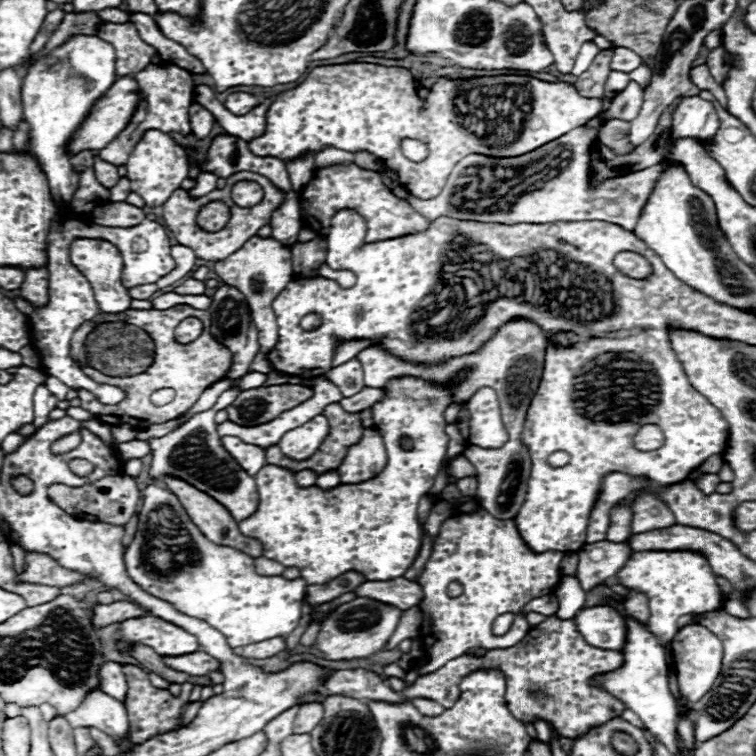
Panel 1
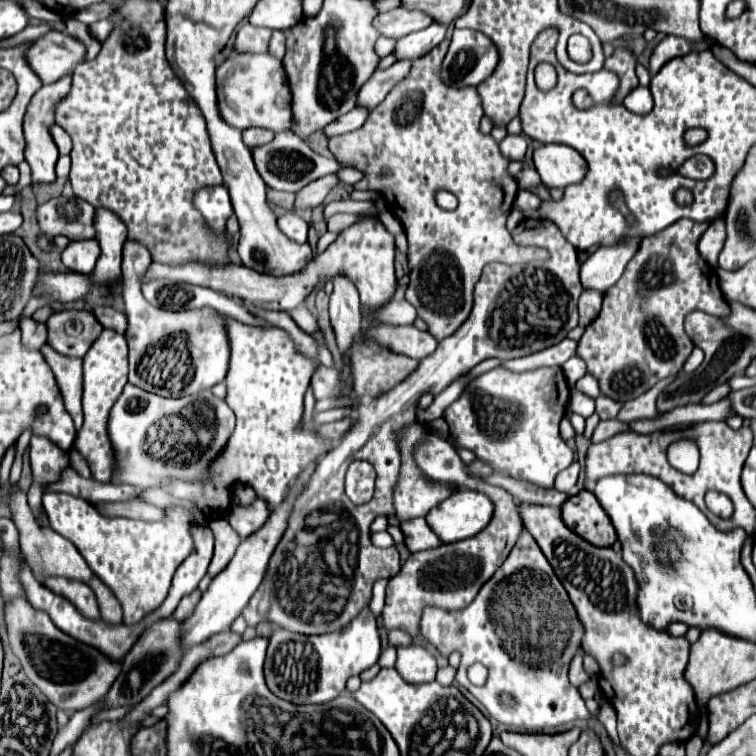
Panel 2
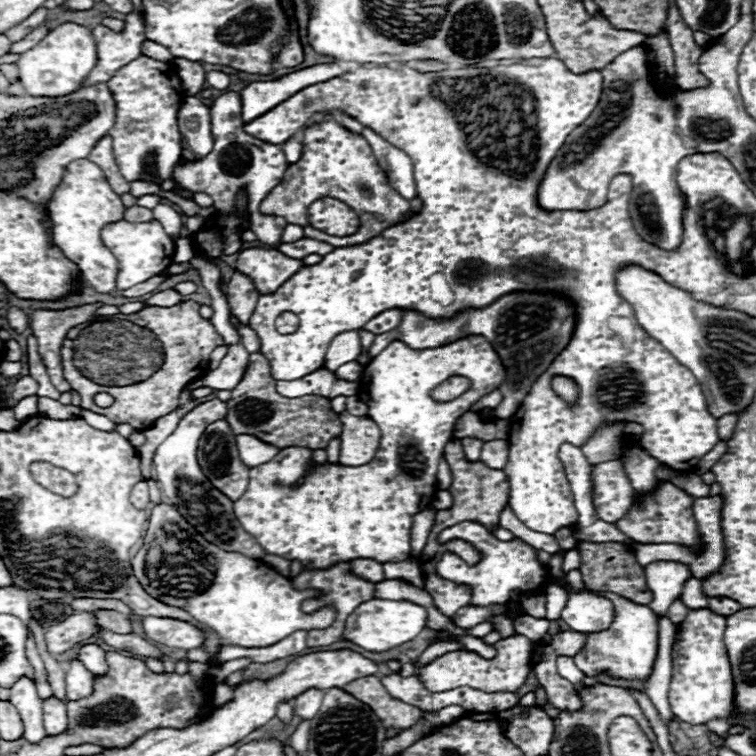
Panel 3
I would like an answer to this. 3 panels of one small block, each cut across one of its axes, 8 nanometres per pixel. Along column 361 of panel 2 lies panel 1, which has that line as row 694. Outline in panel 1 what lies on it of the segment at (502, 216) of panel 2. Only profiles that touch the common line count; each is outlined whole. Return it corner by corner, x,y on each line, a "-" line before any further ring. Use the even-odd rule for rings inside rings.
124,666
124,674
126,674
126,682
128,682
128,698
126,698
126,710
128,710
128,720
130,720
130,738
136,744
142,744
158,734
170,732
180,728
180,718
182,718
182,708
184,704
188,704
188,696
192,692
192,684
186,682
182,686
182,694
178,698
174,698
168,690
160,690
154,688
148,674
138,668
138,666

